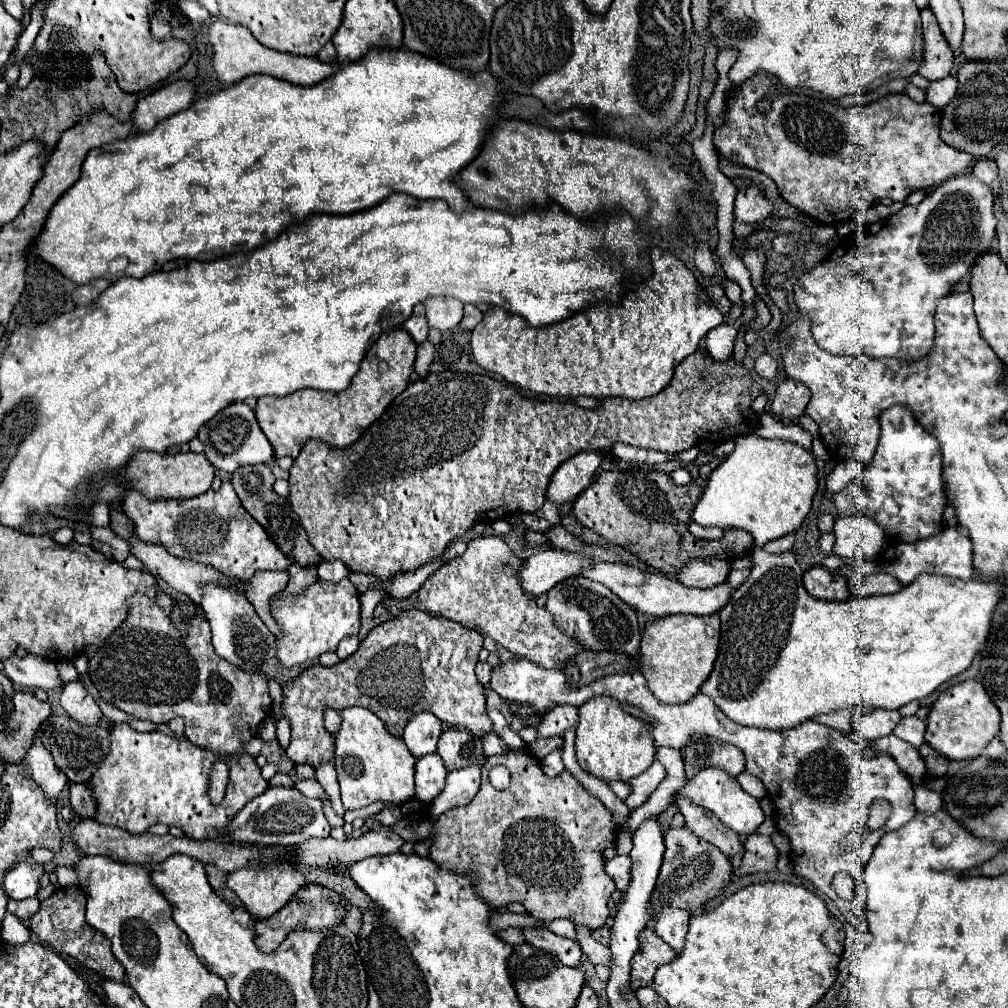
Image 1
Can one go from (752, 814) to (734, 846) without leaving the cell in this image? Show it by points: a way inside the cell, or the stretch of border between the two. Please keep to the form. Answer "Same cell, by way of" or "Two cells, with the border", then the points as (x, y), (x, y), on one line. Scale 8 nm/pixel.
Two cells, with the border (679, 793), (685, 795), (697, 806), (711, 811), (725, 826), (731, 828), (733, 832), (736, 832), (743, 838)

